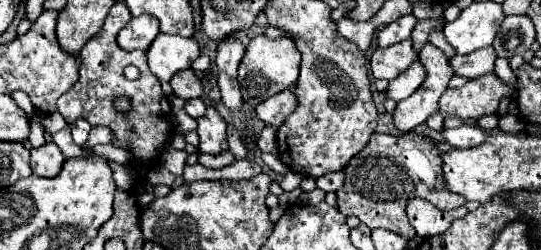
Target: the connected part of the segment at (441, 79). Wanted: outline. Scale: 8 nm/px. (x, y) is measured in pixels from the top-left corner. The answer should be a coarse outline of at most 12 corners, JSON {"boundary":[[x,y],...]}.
{"boundary":[[433,43],[419,61],[425,83],[399,101],[393,125],[403,133],[439,113],[437,101],[453,77],[449,59]]}

